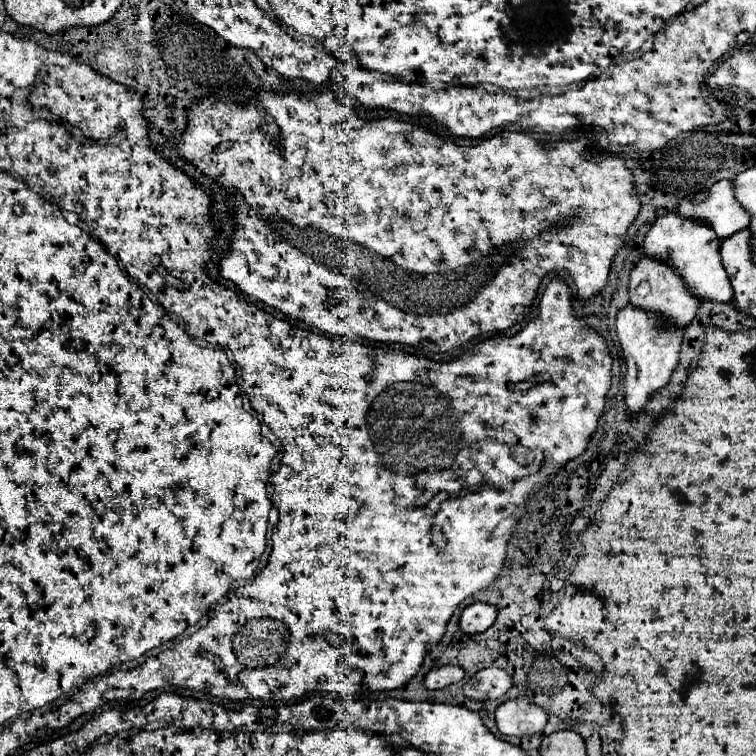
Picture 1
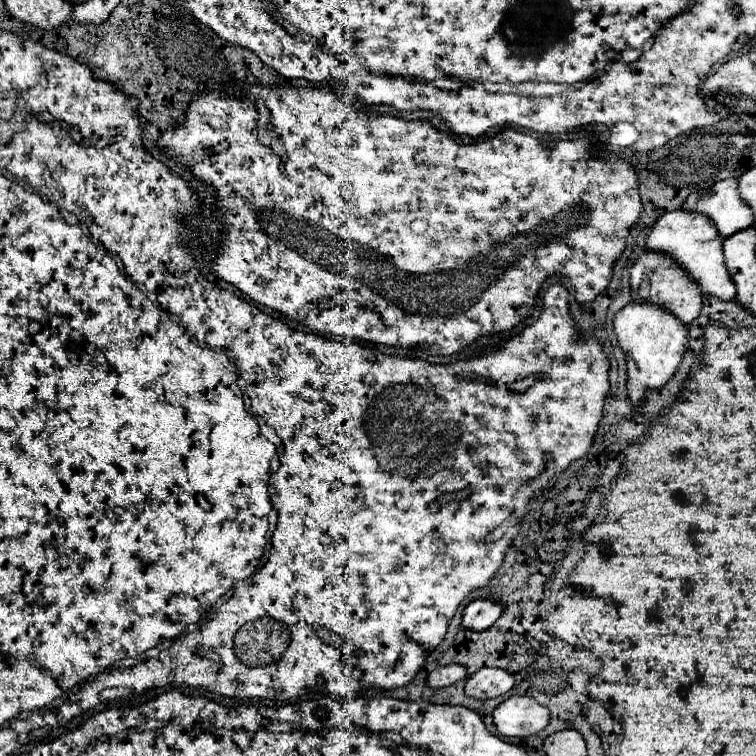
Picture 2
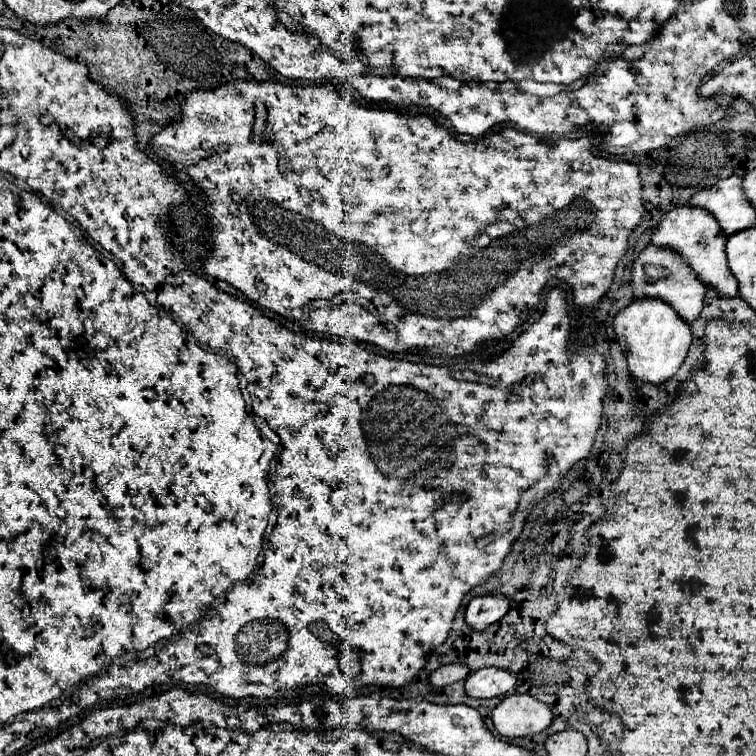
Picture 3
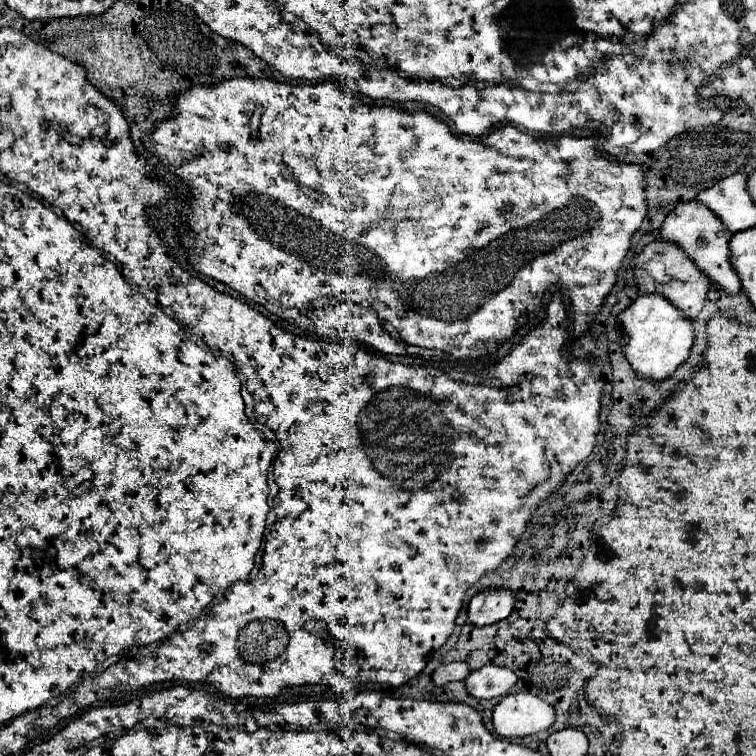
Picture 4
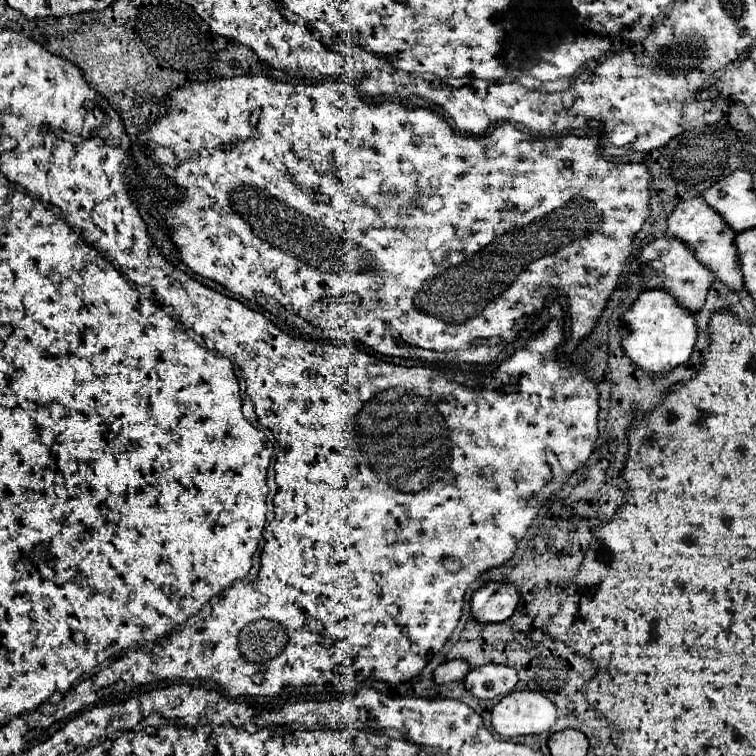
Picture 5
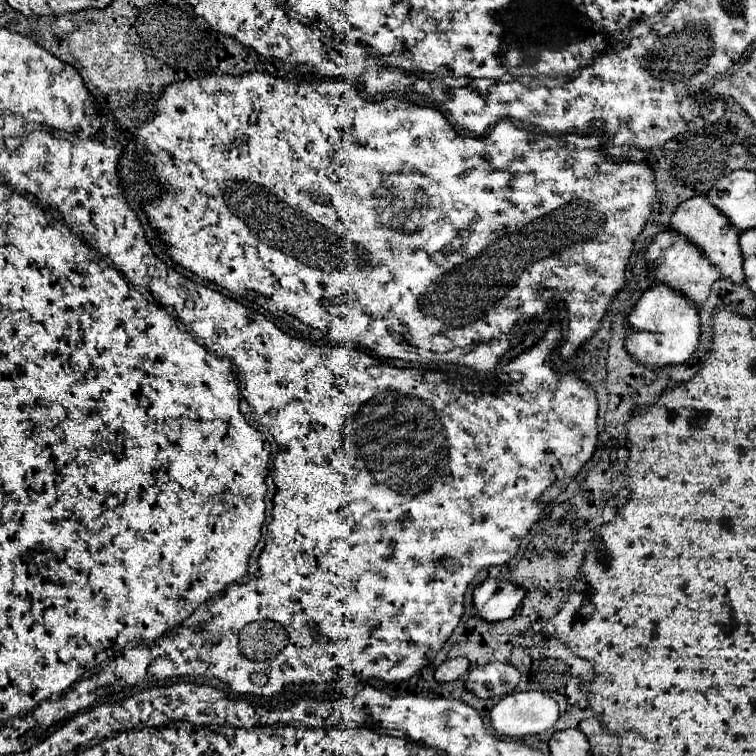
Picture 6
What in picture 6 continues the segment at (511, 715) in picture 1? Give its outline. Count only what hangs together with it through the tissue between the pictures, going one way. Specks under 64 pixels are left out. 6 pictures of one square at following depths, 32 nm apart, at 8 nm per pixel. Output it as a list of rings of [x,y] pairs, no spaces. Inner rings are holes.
[[[540,690],[512,692],[492,708],[492,726],[502,736],[528,736],[550,730],[558,720],[558,704]]]

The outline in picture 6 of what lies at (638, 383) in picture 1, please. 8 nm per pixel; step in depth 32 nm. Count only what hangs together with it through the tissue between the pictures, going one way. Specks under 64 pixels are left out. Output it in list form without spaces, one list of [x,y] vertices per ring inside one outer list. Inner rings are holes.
[[[658,284],[646,290],[632,308],[632,312],[626,316],[626,320],[628,320],[628,334],[624,346],[628,354],[646,368],[662,370],[664,366],[684,364],[698,346],[700,336],[698,308],[694,308],[666,284]]]

